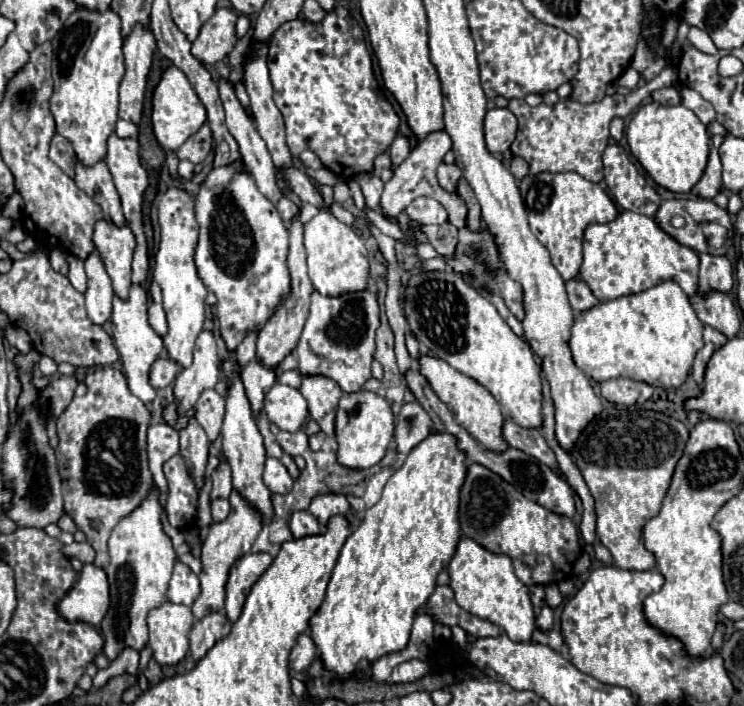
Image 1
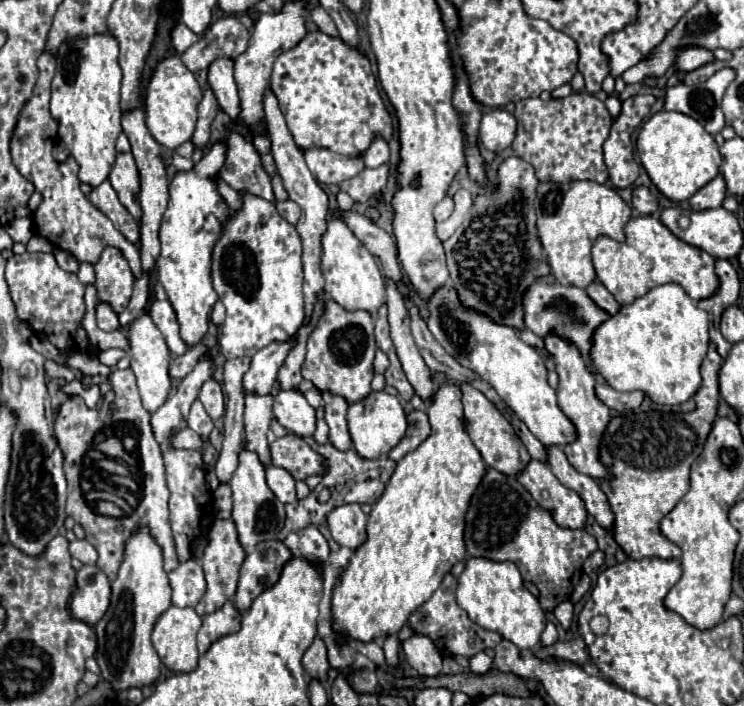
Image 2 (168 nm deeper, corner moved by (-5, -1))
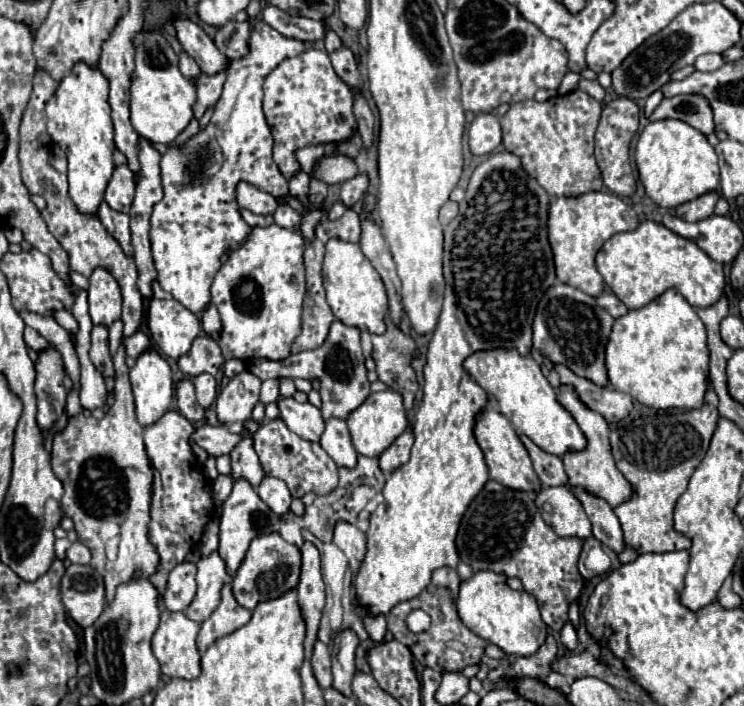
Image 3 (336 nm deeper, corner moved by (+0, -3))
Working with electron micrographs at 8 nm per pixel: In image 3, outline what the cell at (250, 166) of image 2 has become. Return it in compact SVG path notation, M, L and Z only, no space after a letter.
M249 183L237 185L237 203L239 203L241 209L247 209L255 215L273 215L275 207L279 205L273 195L263 193Z

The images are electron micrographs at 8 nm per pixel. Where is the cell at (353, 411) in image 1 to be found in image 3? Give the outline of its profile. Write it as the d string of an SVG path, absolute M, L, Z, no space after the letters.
M391 389L381 393L371 393L365 399L365 403L347 417L347 425L349 425L349 433L353 437L353 447L357 449L357 453L367 457L379 457L409 425L405 407L403 407L403 397Z

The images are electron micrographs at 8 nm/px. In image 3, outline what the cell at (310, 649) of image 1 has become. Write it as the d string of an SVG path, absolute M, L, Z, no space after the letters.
M321 641L315 643L311 665L313 665L313 673L315 673L315 679L319 681L321 689L329 689L333 683L333 675L331 675L331 653L325 643L321 643Z

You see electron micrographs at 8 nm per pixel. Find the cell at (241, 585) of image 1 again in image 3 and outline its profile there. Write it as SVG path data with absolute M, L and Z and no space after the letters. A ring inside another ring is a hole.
M279 533L259 535L251 541L247 557L233 577L233 593L239 605L253 609L261 601L277 599L279 595L285 595L287 591L295 589L299 583L299 575L301 575L299 547L293 543L287 543ZM267 583L269 583L269 595L267 595Z

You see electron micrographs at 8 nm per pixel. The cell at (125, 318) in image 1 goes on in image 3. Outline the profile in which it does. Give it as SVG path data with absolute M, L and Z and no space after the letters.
M147 349L131 369L131 385L137 407L137 421L147 427L157 423L173 401L173 379L171 367L155 351Z

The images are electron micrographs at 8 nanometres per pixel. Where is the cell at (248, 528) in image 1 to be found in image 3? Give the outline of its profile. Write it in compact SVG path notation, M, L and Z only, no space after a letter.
M211 553L209 557L203 557L197 563L197 595L191 601L191 605L185 609L185 615L191 621L203 623L219 605L221 599L221 587L225 583L231 583L231 575L225 569L223 559L215 553Z

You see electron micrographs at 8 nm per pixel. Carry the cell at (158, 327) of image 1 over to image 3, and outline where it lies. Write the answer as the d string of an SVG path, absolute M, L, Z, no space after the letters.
M151 299L147 311L147 325L153 345L167 357L179 359L185 355L193 339L201 331L201 321L175 299Z

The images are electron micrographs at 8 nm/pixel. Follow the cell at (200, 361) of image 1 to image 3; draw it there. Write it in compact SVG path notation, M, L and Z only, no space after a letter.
M167 411L157 423L145 427L145 451L153 467L153 487L151 487L151 523L149 523L149 539L155 543L155 551L159 551L159 571L149 577L151 585L159 593L159 609L163 609L163 591L167 587L167 575L179 563L183 563L185 555L191 551L195 543L201 541L205 525L213 519L215 503L211 499L211 481L205 477L203 465L195 461L195 455L189 447L193 425L179 415L177 411Z

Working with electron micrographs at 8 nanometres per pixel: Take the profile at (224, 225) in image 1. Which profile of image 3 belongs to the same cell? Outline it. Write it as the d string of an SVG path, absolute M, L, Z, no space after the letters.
M253 227L249 239L239 249L231 251L225 265L217 271L211 285L211 303L217 307L223 331L219 337L221 351L227 359L269 359L279 361L291 353L293 341L301 331L301 307L305 297L305 267L303 267L303 237L293 229Z

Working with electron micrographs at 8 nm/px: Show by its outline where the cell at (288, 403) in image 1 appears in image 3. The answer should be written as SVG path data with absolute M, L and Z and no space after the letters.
M287 397L279 399L279 411L281 411L279 417L285 421L285 425L301 439L315 443L321 439L325 431L325 421L319 407L311 405L309 401L297 403L293 397Z

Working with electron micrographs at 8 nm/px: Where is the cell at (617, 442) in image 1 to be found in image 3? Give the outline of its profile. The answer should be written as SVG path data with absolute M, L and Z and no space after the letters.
M709 387L705 395L705 405L701 409L691 409L681 413L681 419L675 421L675 413L667 415L653 415L653 417L641 417L637 421L631 421L627 427L615 427L611 431L611 447L613 457L617 463L617 469L623 473L623 477L633 485L633 495L627 503L615 507L615 515L621 521L625 543L635 547L639 553L667 553L667 551L681 551L691 547L691 539L673 527L673 509L677 499L685 493L691 473L699 467L701 459L705 457L709 449L709 441L713 437L713 431L717 429L719 411L717 411L717 395Z

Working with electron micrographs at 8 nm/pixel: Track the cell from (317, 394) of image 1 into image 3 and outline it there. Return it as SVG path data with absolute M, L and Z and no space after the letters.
M327 419L327 429L321 437L321 447L331 455L337 467L355 467L357 451L351 443L351 435L343 419Z

